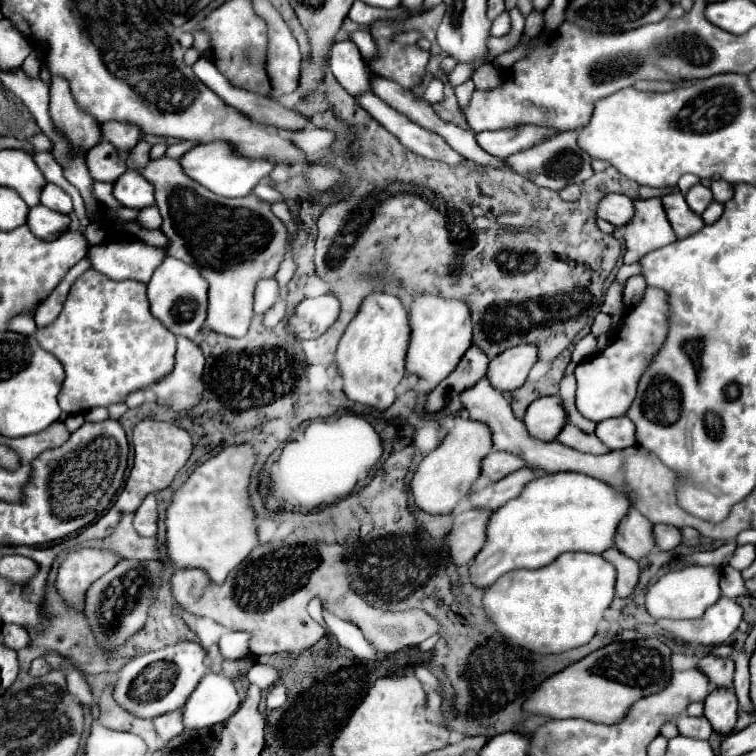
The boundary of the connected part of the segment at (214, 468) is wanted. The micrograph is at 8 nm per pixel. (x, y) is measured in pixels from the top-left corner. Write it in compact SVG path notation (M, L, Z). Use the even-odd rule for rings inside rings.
M249 444L241 446L231 446L221 450L217 456L209 458L207 462L199 464L187 482L183 482L175 494L171 504L167 506L165 512L165 528L167 528L167 558L171 560L173 568L199 568L209 574L209 578L215 584L223 584L227 574L239 566L249 552L257 544L257 534L255 534L255 510L251 508L249 502L249 480L251 480L251 470L255 464L255 450Z

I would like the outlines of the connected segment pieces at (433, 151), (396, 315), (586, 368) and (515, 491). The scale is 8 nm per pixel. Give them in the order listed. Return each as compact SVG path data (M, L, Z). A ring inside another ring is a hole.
M373 92L363 94L361 98L357 98L357 102L381 126L385 126L393 136L397 136L399 142L403 146L407 146L411 152L415 152L419 156L425 156L425 158L441 160L441 162L451 164L451 166L453 164L461 164L461 160L465 160L441 136L437 136L437 134L433 134L429 130L425 132L425 128L421 128L419 124L411 122L407 116L401 116L389 104L385 104L383 100L379 100Z
M371 294L365 298L359 314L351 320L345 334L341 336L335 356L335 366L343 378L343 392L349 400L379 412L393 404L395 388L405 374L409 334L409 316L397 296Z
M647 288L643 300L625 314L623 328L613 336L611 344L595 354L591 360L583 360L575 368L577 378L577 410L591 422L601 422L615 416L625 416L631 402L635 400L637 382L641 372L645 372L649 360L661 348L667 334L669 306L665 292L657 288Z
M521 468L521 470L505 476L503 480L495 482L491 486L485 486L485 488L481 488L477 492L471 492L469 502L471 502L473 508L489 508L493 512L493 510L501 508L507 500L513 500L515 496L519 496L523 486L529 480L533 480L533 478L541 476L541 474L543 472L537 470L537 468Z

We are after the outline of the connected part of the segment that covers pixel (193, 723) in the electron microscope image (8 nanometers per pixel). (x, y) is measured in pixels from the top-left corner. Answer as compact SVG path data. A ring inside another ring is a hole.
M207 674L179 712L185 730L199 730L225 722L239 708L239 702L241 698L231 678L225 674Z

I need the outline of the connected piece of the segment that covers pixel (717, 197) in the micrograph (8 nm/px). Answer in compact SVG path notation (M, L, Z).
M715 180L711 184L711 192L713 192L713 200L719 204L725 204L727 200L733 198L733 184L725 182L725 180Z

